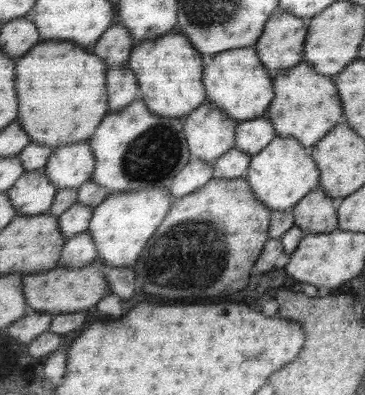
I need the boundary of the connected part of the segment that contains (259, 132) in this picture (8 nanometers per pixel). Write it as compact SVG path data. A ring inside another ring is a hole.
M266 116L239 122L234 148L253 156L261 152L276 136L275 129Z

